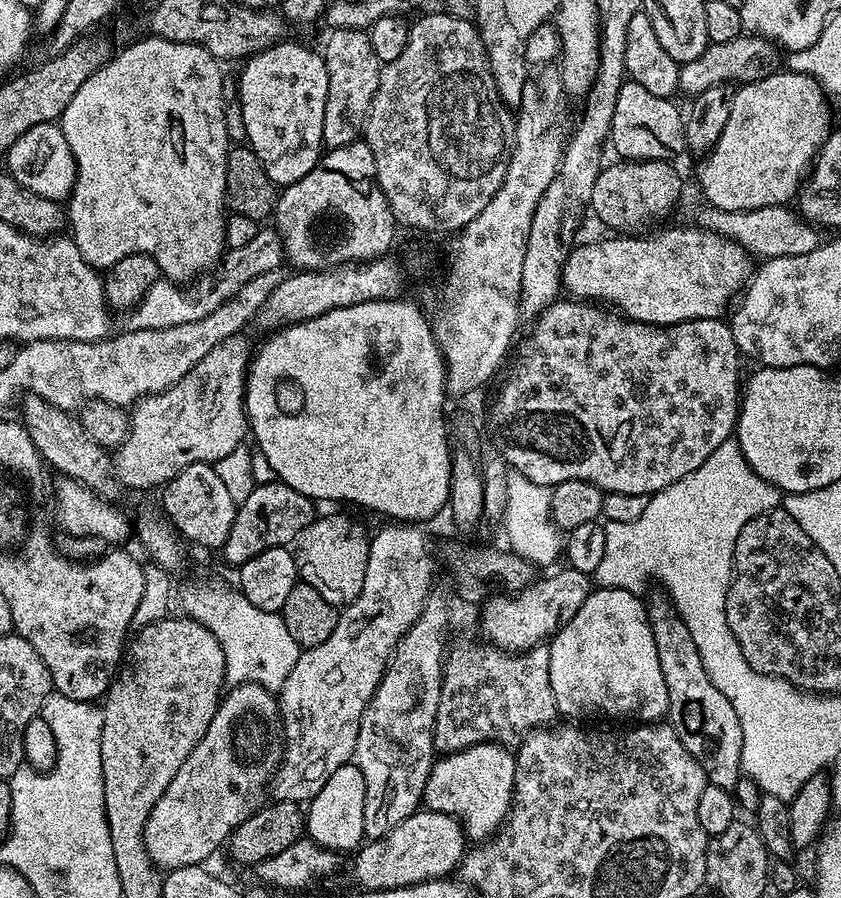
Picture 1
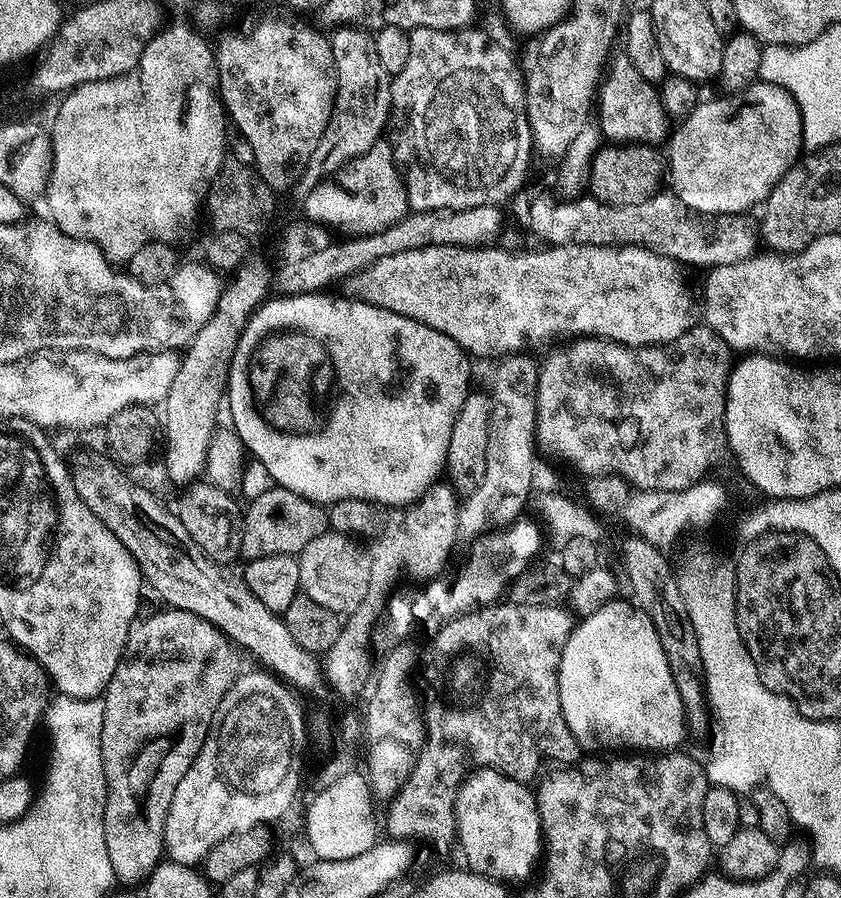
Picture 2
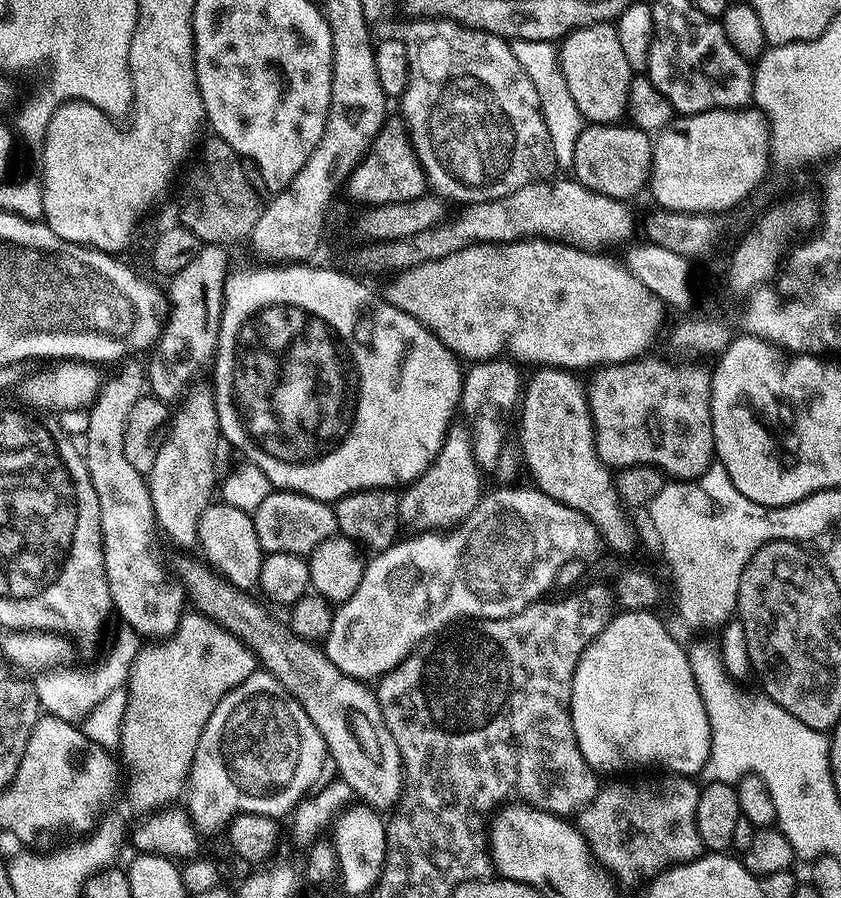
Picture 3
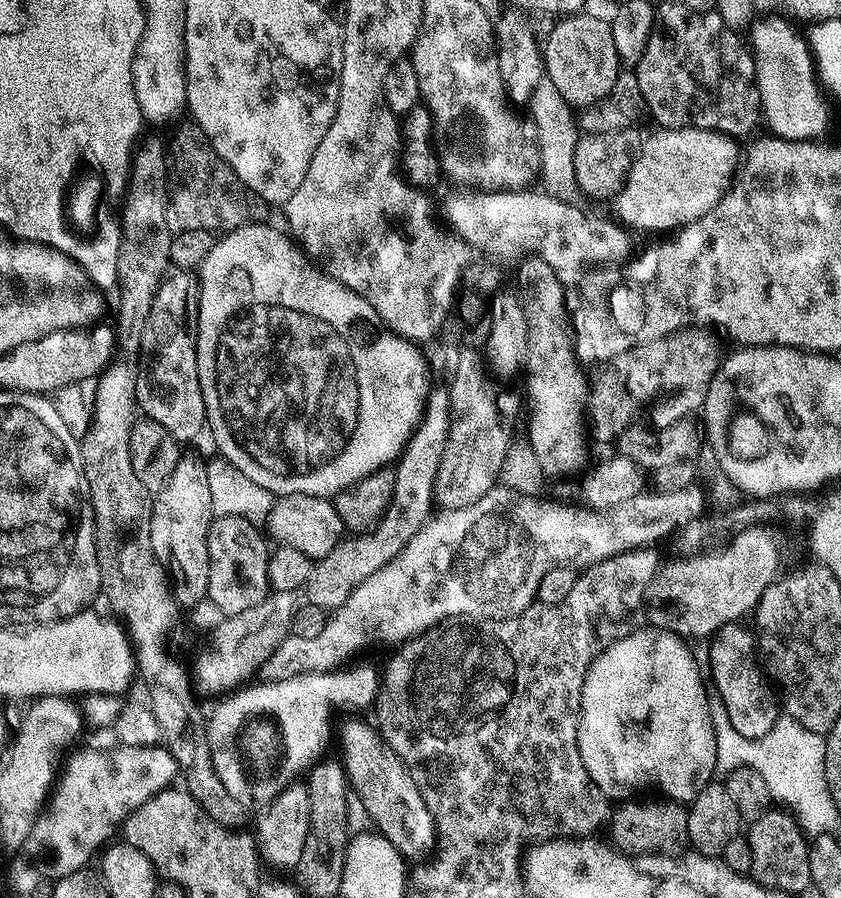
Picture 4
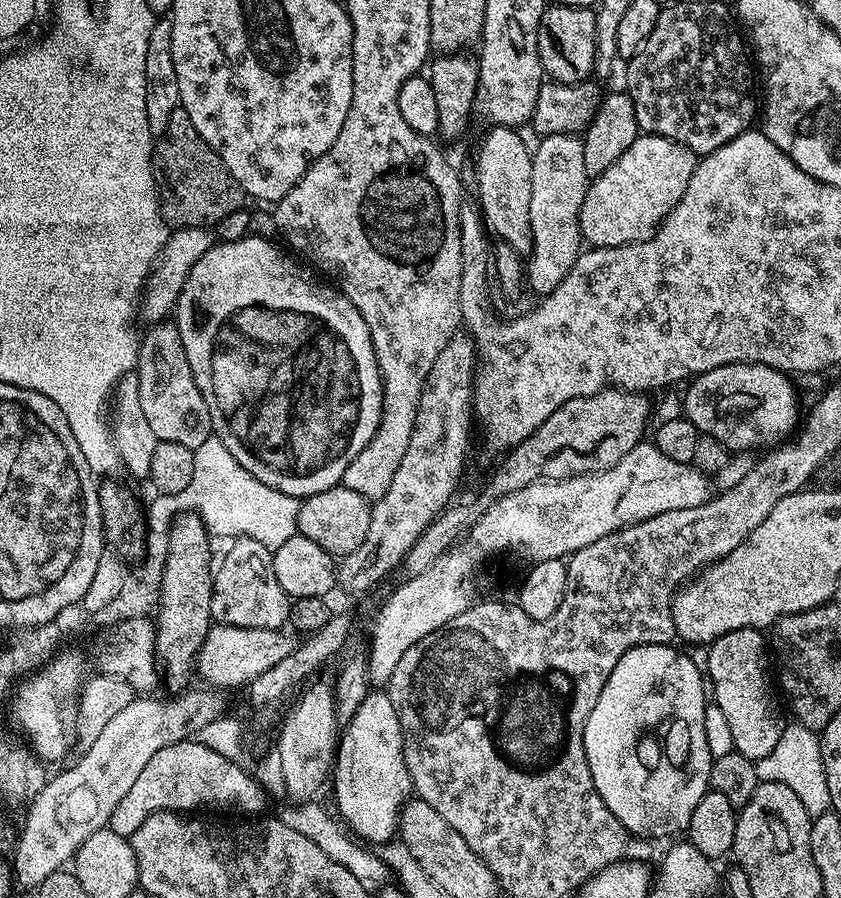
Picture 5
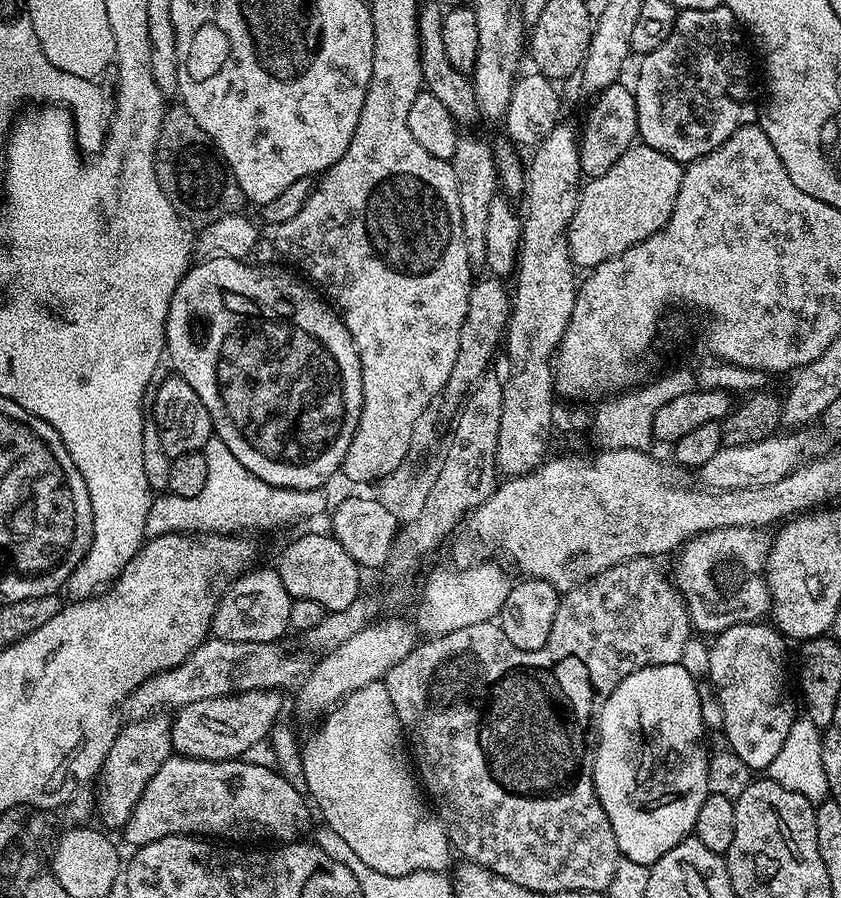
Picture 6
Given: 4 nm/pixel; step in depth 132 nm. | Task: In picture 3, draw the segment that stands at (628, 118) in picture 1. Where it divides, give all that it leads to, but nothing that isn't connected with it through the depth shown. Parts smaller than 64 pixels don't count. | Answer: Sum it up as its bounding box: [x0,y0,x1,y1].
[558,23,633,124]

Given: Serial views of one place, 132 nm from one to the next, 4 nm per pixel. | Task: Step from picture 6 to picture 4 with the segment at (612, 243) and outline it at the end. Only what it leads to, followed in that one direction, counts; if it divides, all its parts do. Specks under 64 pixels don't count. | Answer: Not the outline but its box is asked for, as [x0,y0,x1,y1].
[614,128,742,234]

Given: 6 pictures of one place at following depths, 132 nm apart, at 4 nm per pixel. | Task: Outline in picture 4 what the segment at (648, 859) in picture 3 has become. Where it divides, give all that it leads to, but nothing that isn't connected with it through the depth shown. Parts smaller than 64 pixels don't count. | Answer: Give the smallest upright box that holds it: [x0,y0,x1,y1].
[606,798,688,856]

